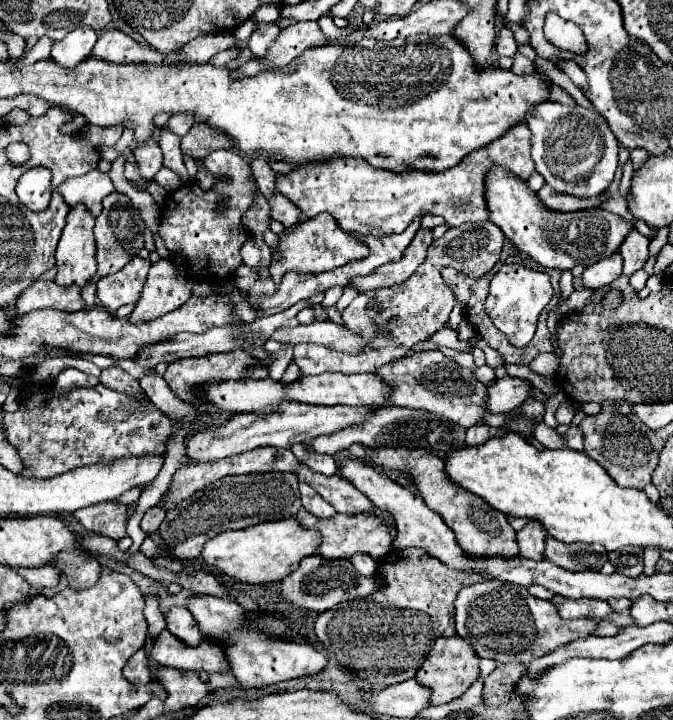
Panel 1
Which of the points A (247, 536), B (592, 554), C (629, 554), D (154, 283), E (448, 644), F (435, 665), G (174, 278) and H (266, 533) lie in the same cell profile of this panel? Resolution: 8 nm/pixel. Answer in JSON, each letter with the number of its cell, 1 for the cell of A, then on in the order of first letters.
{"A":1,"B":2,"C":3,"D":4,"E":5,"F":5,"G":4,"H":1}

